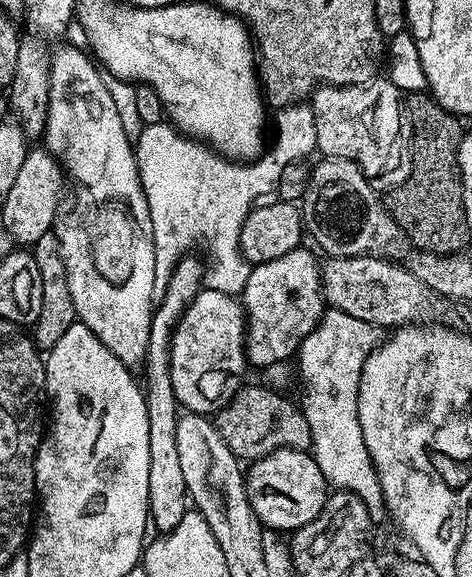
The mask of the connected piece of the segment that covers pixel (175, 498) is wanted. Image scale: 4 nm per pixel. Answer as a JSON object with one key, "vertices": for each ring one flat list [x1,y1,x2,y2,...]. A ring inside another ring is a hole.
{"vertices":[[185,255,174,267,170,275,170,283,166,287,166,295,162,295,152,311,150,329,150,347,146,347,146,359,142,366,148,385,144,389,146,415,150,419,150,491,148,492,148,515,153,526,156,525,161,534,178,527,182,515,190,512,190,500,185,476,182,475,181,460,178,456,175,432,181,414,174,395,172,382,172,336,181,315,190,307,190,303,199,295,204,285,205,262,196,255]]}

